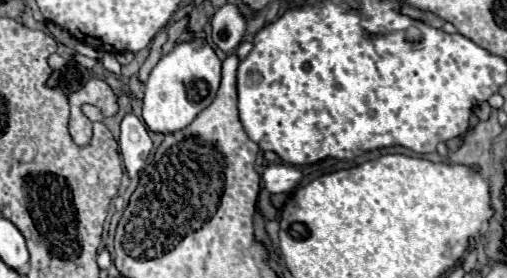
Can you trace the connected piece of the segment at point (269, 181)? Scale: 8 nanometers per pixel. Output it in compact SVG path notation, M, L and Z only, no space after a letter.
M271 164L263 172L263 184L271 194L291 192L303 178L303 174L291 164Z

